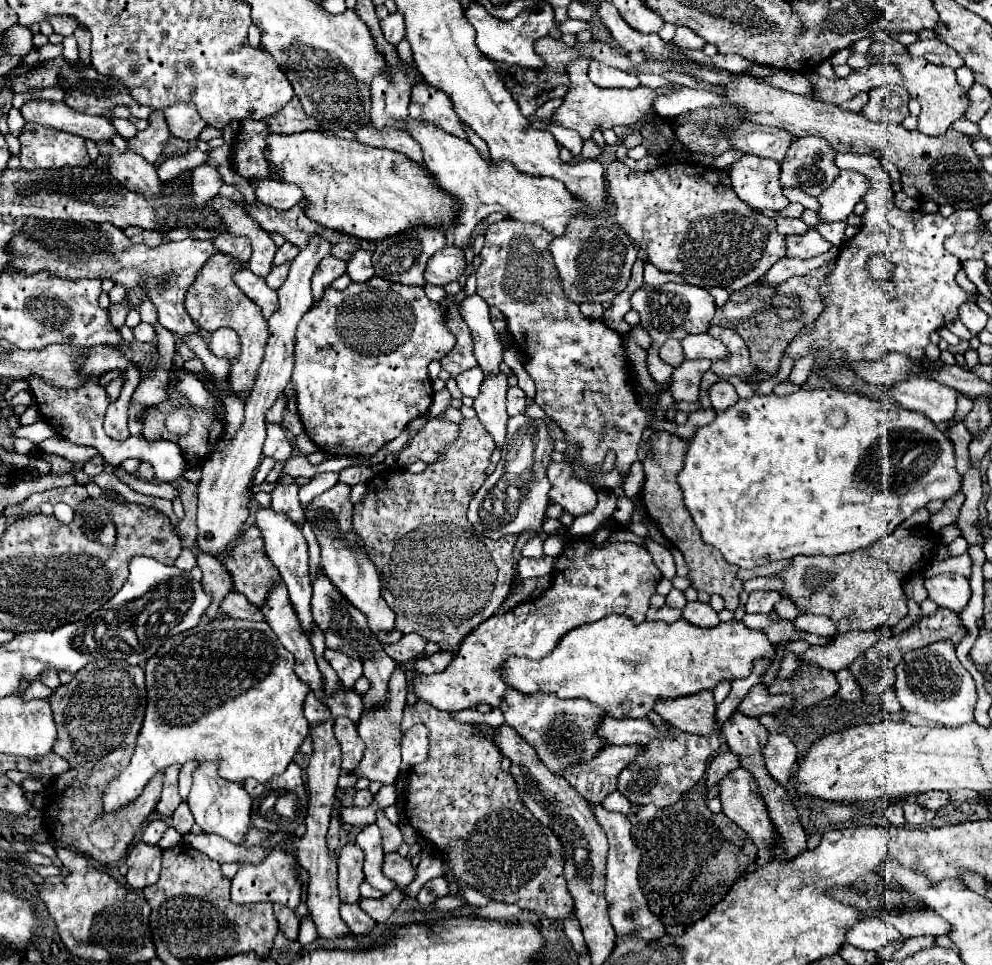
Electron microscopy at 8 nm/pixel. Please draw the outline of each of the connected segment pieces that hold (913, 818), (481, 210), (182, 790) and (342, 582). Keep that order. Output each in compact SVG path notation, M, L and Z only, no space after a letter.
M907 800L903 808L905 808L905 820L907 820L907 824L911 824L915 828L925 826L925 824L929 824L935 818L935 812L933 810L921 808L915 800Z
M407 116L405 130L415 142L419 142L423 150L423 162L437 178L437 184L459 200L459 218L453 230L453 240L455 246L459 248L467 248L467 240L473 228L479 224L479 220L493 212L501 212L505 218L513 218L519 222L539 224L545 230L553 232L555 236L561 236L561 232L565 232L565 224L571 216L575 214L591 216L585 202L571 198L571 192L555 178L525 176L523 172L517 172L509 164L485 160L471 142L457 138L449 132L441 132L441 128L423 120L413 120Z
M194 761L187 762L181 769L178 780L178 789L181 797L187 797L192 786L192 772L196 765Z
M337 482L331 490L311 500L311 504L305 508L305 518L311 524L321 546L321 566L325 568L327 576L337 586L337 590L347 600L353 600L353 606L367 616L371 632L391 630L395 626L395 614L381 598L381 580L377 566L371 562L369 554L361 546L351 548L345 540L347 532L353 530L353 504L349 500L349 494L351 486Z

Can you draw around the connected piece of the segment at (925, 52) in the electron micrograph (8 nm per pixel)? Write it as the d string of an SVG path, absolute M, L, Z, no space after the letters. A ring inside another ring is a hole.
M917 40L913 44L907 46L907 52L911 56L923 56L933 64L941 64L941 66L951 66L953 70L963 66L963 60L959 60L959 56L955 56L955 52L951 52L951 48L945 48L943 42L939 40Z

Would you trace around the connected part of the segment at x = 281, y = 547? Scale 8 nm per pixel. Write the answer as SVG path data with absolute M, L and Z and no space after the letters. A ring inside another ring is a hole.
M259 508L257 510L257 526L263 532L265 540L265 550L271 558L271 562L277 566L287 590L291 604L299 616L299 622L303 630L309 634L309 628L315 626L315 620L311 616L311 584L309 584L309 554L307 554L307 540L297 524L285 516L285 512L273 512L273 508Z

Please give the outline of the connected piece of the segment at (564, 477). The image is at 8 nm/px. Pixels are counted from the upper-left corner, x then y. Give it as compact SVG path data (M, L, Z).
M551 462L547 478L551 482L549 498L561 504L563 510L571 512L573 516L587 514L597 506L598 497L595 488L591 484L577 480L567 462Z

